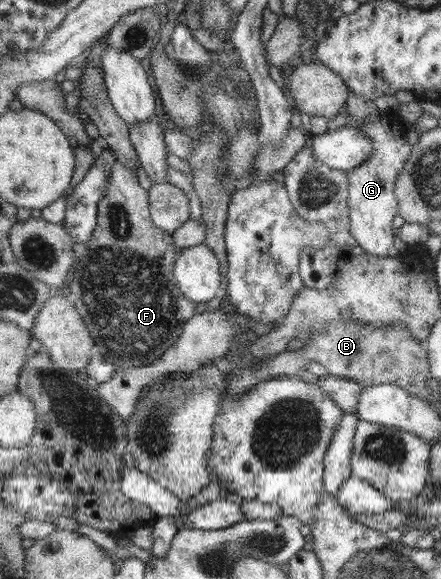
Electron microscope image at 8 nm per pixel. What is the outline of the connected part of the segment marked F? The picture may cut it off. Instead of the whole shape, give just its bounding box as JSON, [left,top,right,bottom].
[67,159,197,368]

